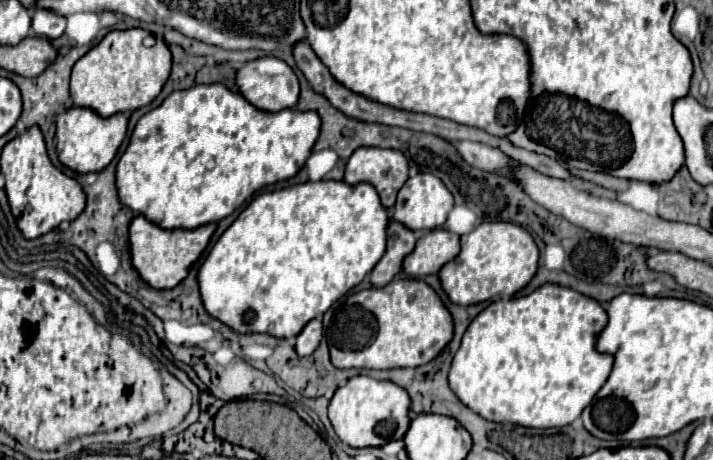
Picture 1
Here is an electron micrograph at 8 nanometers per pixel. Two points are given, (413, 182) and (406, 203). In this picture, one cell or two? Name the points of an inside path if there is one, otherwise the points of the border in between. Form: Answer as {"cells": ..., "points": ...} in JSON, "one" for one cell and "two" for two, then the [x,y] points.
{"cells":"one","points":[[411,202]]}

